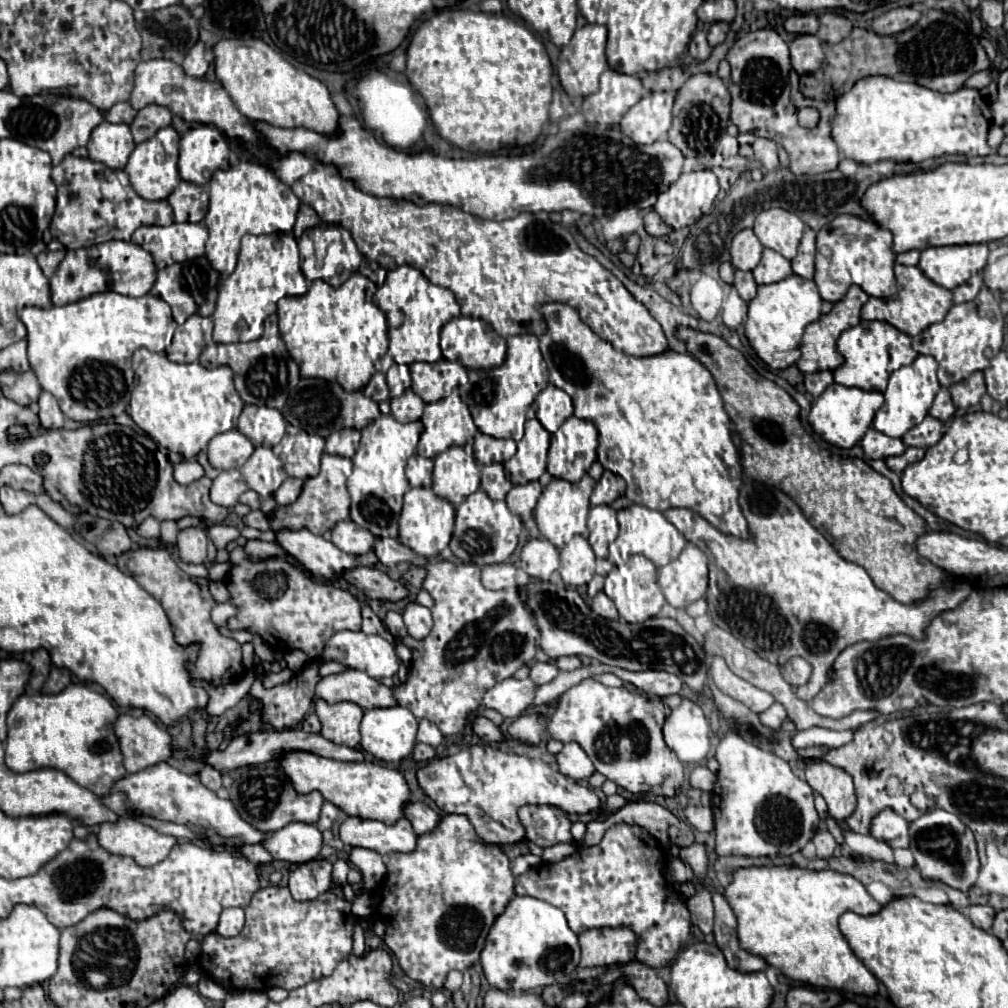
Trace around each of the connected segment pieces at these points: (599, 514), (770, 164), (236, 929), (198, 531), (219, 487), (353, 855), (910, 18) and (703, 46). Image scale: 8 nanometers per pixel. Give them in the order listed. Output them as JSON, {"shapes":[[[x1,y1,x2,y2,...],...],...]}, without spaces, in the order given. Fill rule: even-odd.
{"shapes":[[[598,505,592,507,588,513,588,529,590,529,590,545,596,553,596,557,606,557,610,543,618,537,618,521,616,511,610,505]],[[758,137,754,143,752,143,752,149,754,149,754,159,768,171,776,169,778,167,778,145,770,139,762,139]],[[224,909,216,931,224,937,236,937,244,929,244,909]],[[188,527,178,533,178,551,182,561,186,563,204,563,206,561,206,547,208,535,202,527]],[[226,469,222,471,210,487,210,499,222,507,234,507,238,503,238,497,248,489,244,477,238,469]],[[352,847,350,849,350,861,360,869,362,873,362,883,366,889,374,889,382,877,386,875,386,865,382,855,364,849,364,847]],[[898,7,898,9,892,9,892,11,880,15,878,19,874,19,870,23,868,31,874,31,878,35,896,35,896,33,910,29,918,19,920,19,920,13,916,9]],[[696,31,696,33,694,33,688,51,690,51,690,55,692,55,694,59,698,59,698,61,706,61,706,59,710,57,712,47,708,45,708,41,706,41,706,33,704,33,704,31]]]}

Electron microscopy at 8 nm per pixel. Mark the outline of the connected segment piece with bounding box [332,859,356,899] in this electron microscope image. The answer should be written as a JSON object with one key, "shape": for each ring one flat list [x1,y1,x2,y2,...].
{"shape":[[338,859,338,861,334,863,334,869,332,869,332,881,334,881,338,887,342,887,346,899,352,899,356,893,352,891,346,875,348,875,348,863,346,863,344,859]]}

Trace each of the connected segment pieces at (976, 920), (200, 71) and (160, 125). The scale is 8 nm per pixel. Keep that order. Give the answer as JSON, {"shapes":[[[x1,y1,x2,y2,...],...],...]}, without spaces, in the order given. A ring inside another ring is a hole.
{"shapes":[[[972,905,972,907,968,909,970,921,972,921,978,929,984,929,984,931,990,931,992,921,994,921,994,915,996,915,996,911,994,911,992,907,986,907,986,905]],[[198,41,194,45,194,49,190,49,190,53,184,57,182,67,192,77,204,77,206,75,208,61,206,61,206,45,202,41]],[[148,105,148,107,140,109,136,119,130,125,134,143,142,143,142,141,154,137,156,131,168,127,170,121,172,121,172,113,170,113,170,109,166,109,162,105]]]}

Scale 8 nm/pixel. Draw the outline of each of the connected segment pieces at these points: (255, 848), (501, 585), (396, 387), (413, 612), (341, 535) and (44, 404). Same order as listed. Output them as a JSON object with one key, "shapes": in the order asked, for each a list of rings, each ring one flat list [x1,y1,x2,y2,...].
{"shapes":[[[246,845,246,847,240,847,238,851,244,857,248,857,252,863,270,863,270,861,274,861,270,851,266,847,262,847,262,845]],[[510,563,482,567,482,585,486,589,508,589,516,587,516,567]],[[396,363,388,369,386,381,388,381,388,387,390,387,390,399,400,397,410,387,410,375,406,373,406,367,400,367]],[[416,601,406,603,406,609,404,609,402,617,404,617,404,623,408,627,410,637,414,637,414,639,426,637,426,633,430,633,430,629,432,629,430,609,420,605,420,603,416,603]],[[346,519,332,527,332,543,348,555,364,555,372,549,374,535,360,525,354,525,352,519]],[[44,391,40,395,40,399,38,399,38,405,40,405,38,417,40,417,42,427,46,427,46,429,58,429,58,427,64,425,64,413,60,411,58,401,50,393]]]}

